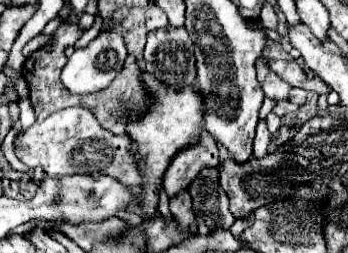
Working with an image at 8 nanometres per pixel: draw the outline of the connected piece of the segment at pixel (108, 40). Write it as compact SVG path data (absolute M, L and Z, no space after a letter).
M101 32L85 48L79 48L79 50L73 52L73 56L67 60L67 64L61 72L61 82L73 94L99 92L105 86L109 86L109 82L123 70L125 58L127 58L127 48L125 48L123 36L117 34L117 32Z

